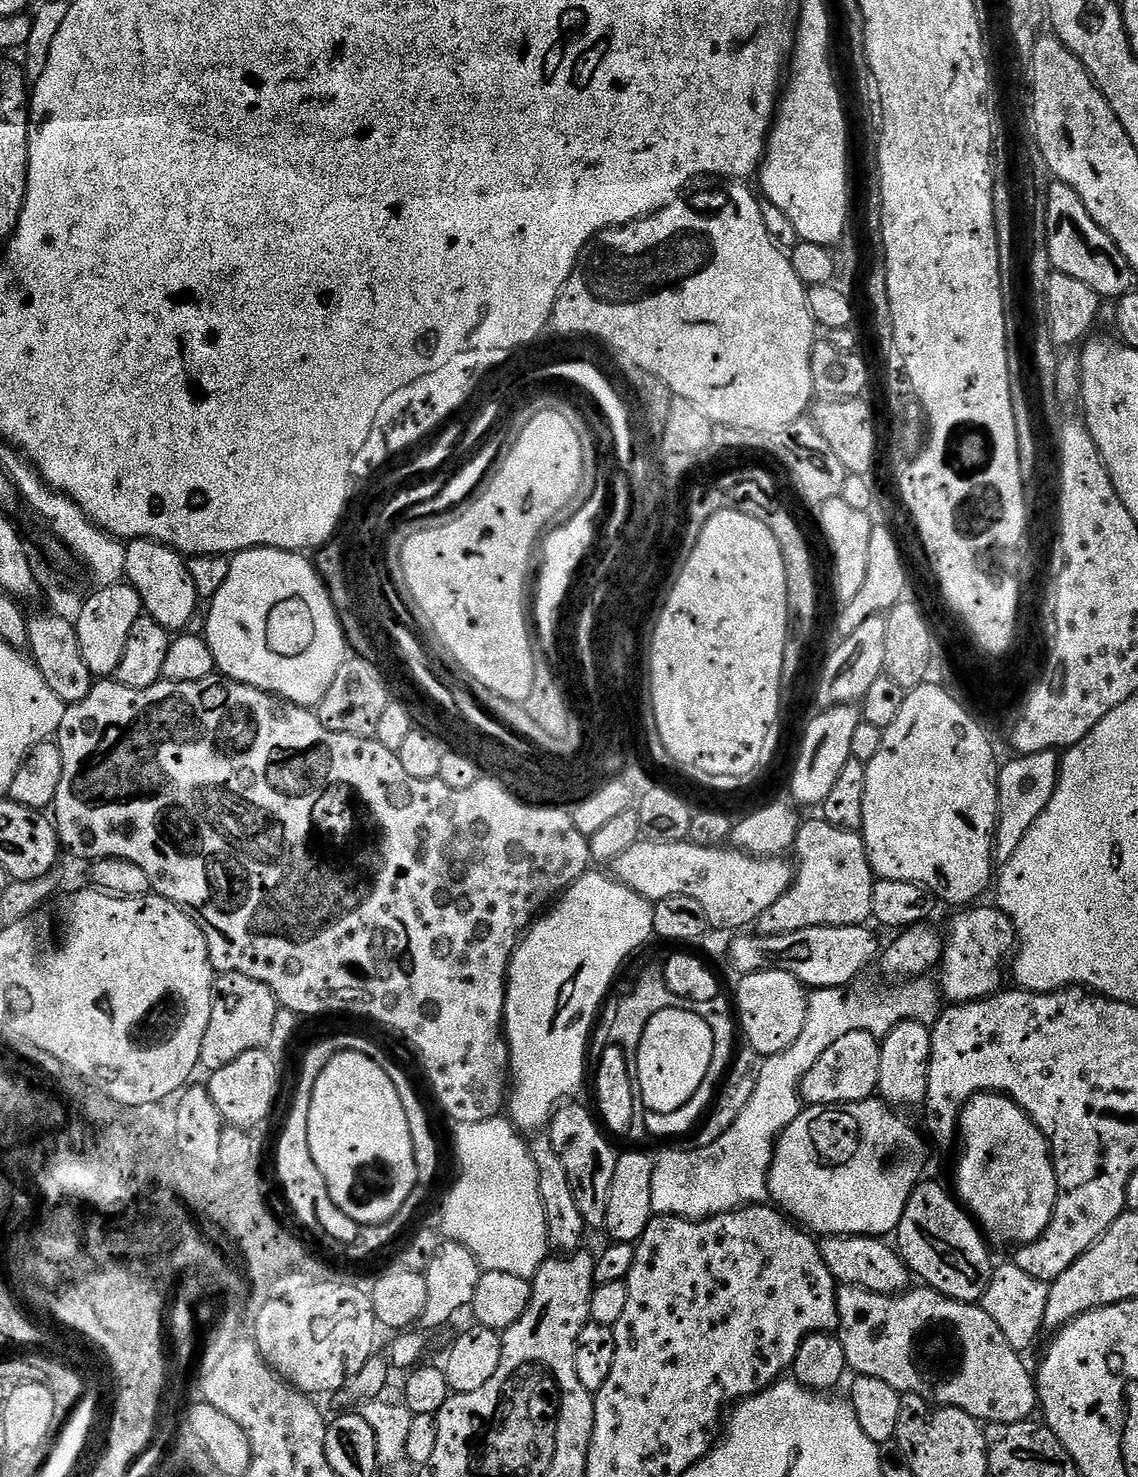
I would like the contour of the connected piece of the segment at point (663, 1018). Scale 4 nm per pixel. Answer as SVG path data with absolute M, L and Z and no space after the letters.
M681 1006L655 1014L650 1018L649 1025L642 1034L641 1044L637 1048L637 1074L639 1085L642 1086L643 1107L649 1112L670 1114L686 1106L686 1102L694 1098L698 1086L702 1086L702 1081L710 1072L710 1062L713 1058L714 1034L710 1034L710 1026L706 1026L706 1022L698 1018L698 1014L694 1014L691 1007Z

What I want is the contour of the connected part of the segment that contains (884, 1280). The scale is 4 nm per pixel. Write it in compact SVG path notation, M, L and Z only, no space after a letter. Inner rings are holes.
M825 1236L819 1241L820 1253L826 1262L826 1270L837 1285L849 1288L865 1288L887 1296L897 1295L909 1287L910 1269L891 1243L874 1236Z

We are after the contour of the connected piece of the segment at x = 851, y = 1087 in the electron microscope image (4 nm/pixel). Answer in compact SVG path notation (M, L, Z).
M851 1032L838 1038L814 1066L810 1074L800 1083L800 1099L805 1105L813 1104L856 1104L859 1100L870 1100L877 1095L878 1058L880 1040L869 1032Z

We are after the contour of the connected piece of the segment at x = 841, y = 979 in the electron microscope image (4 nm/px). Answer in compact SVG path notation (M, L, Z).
M859 924L858 926L810 926L806 930L794 930L790 934L772 934L770 936L761 936L759 934L753 934L753 936L744 936L748 934L740 934L736 941L728 948L728 956L732 959L732 964L737 968L737 973L747 974L749 972L765 972L766 970L782 970L783 972L789 972L794 974L794 978L798 978L803 982L805 988L809 990L815 990L817 988L847 988L853 983L852 980L868 963L877 959L878 953L881 951L882 944L876 941L876 936L871 932L871 927Z

